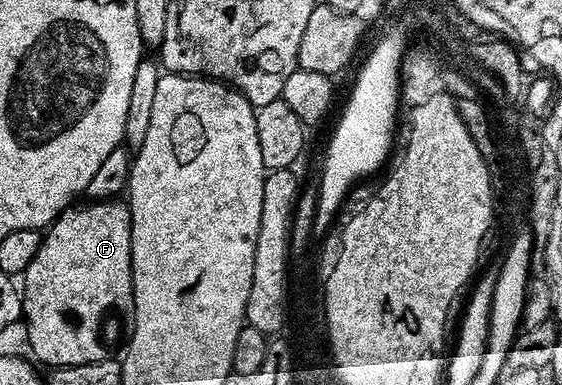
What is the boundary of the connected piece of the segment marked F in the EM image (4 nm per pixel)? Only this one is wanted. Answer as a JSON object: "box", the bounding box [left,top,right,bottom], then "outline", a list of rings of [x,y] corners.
{"box":[20,199,136,367],"outline":[[[122,199],[81,204],[64,210],[45,230],[40,251],[36,251],[36,259],[28,263],[20,281],[26,337],[31,351],[46,367],[96,363],[114,357],[113,345],[118,337],[126,343],[136,331],[130,206]]]}

